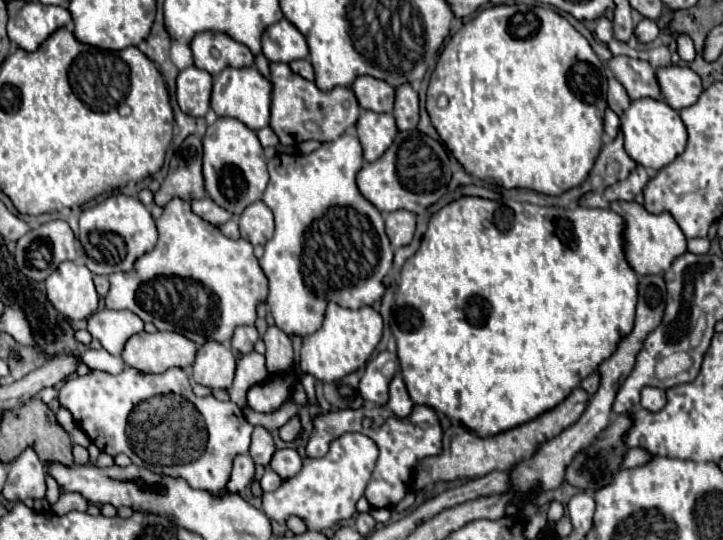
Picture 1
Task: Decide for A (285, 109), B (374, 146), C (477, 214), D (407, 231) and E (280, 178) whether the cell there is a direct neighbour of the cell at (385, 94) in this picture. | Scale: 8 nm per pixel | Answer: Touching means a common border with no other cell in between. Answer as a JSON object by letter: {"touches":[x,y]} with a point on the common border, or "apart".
{"A":{"touches":[356,97]},"B":{"touches":[376,111]},"C":"apart","D":"apart","E":"apart"}

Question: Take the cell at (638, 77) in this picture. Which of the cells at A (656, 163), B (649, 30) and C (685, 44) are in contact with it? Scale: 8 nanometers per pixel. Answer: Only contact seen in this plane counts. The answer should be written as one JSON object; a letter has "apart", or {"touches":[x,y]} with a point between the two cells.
{"A":{"touches":[648,97]},"B":"apart","C":"apart"}

